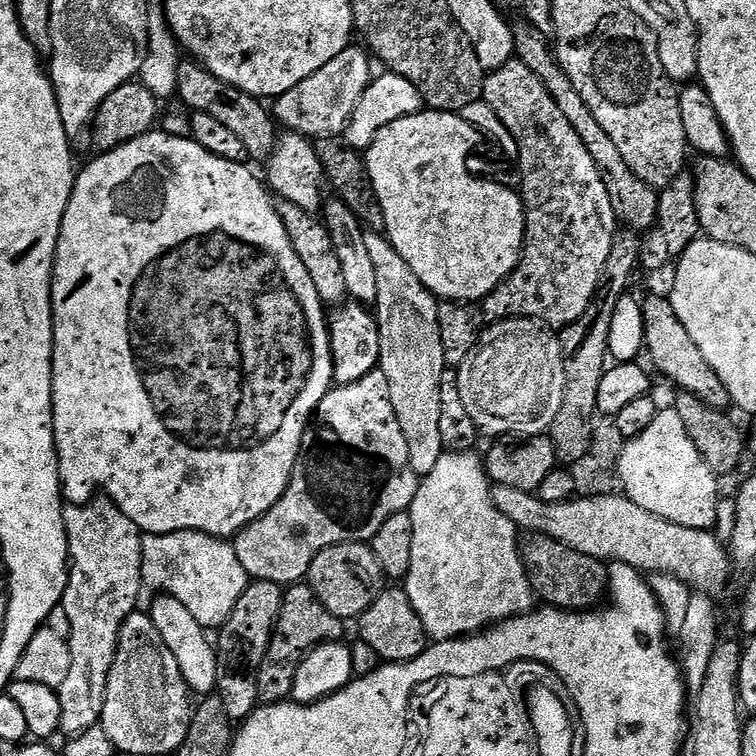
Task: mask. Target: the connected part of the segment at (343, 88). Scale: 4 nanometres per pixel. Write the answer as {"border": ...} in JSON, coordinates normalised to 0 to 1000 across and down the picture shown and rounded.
{"border":[[[471,62],[452,66],[452,71],[431,82],[426,93],[415,93],[405,108],[394,108],[389,119],[378,119],[378,124],[364,128],[361,138],[365,139],[358,139],[357,147],[372,171],[409,183],[454,181],[468,151],[468,140],[474,140],[474,130],[484,124],[487,112],[492,110],[488,70],[480,62]]]}

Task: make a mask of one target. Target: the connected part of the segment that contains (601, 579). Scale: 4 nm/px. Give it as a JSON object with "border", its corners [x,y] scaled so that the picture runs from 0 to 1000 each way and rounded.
{"border":[[[704,706],[697,712],[700,714],[694,713],[688,722],[688,741],[693,746],[705,790],[714,792],[716,788],[721,800],[745,804],[749,810],[776,810],[800,792],[806,767],[800,742],[765,733],[765,728],[754,728],[754,722],[726,709]]]}

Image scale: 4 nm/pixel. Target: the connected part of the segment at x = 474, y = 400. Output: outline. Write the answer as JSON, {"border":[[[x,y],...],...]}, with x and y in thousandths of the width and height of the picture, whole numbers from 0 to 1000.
{"border":[[[657,423],[636,438],[635,454],[622,474],[606,483],[603,492],[611,533],[631,573],[640,575],[642,571],[651,577],[646,579],[717,577],[729,567],[733,552],[743,537],[743,521],[749,516],[749,460],[746,466],[734,443],[739,444],[726,430],[716,429],[713,423]]]}

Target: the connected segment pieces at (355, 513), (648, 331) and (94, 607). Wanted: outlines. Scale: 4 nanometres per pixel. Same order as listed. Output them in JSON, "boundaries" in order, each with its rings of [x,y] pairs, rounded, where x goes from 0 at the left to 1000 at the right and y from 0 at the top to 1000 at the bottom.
{"boundaries":[[[[500,489],[491,492],[484,495],[484,500],[474,500],[474,505],[463,505],[434,515],[426,532],[418,540],[417,550],[402,569],[397,599],[376,656],[368,659],[368,664],[362,664],[362,669],[357,669],[357,675],[352,675],[352,680],[347,680],[340,688],[331,690],[321,701],[312,705],[306,716],[307,726],[310,733],[315,733],[315,743],[320,743],[320,754],[325,754],[325,759],[333,767],[351,767],[372,775],[398,771],[406,763],[415,738],[421,738],[421,733],[426,733],[426,728],[448,720],[491,717],[495,706],[500,706],[501,698],[509,693],[511,685],[521,685],[521,680],[541,676],[550,651],[556,647],[556,638],[557,631],[550,628],[548,616],[542,616],[542,590],[537,590],[537,574],[532,574],[532,563],[526,563],[526,548],[521,548],[521,537],[516,533],[516,505],[511,505],[511,495],[505,495]]],[[[882,390],[857,392],[851,393],[849,401],[852,405],[849,410],[852,466],[862,475],[861,485],[864,488],[868,485],[886,507],[896,508],[899,519],[918,521],[918,526],[934,532],[934,537],[940,540],[962,541],[968,534],[968,528],[955,500],[950,500],[950,495],[944,495],[944,489],[939,489],[939,479],[934,479],[934,474],[929,474],[929,463],[923,463],[918,447],[913,447],[913,442],[907,442],[907,431],[902,431],[897,415],[892,415],[888,396]]],[[[123,659],[114,667],[90,667],[85,675],[85,694],[87,696],[87,712],[90,713],[90,738],[93,750],[90,754],[90,774],[85,782],[85,792],[82,802],[87,807],[87,817],[93,817],[93,839],[90,840],[90,853],[93,854],[93,888],[87,902],[82,902],[82,907],[77,911],[79,917],[79,929],[82,931],[82,950],[79,955],[79,968],[86,975],[94,976],[108,972],[111,967],[119,966],[122,962],[131,959],[132,946],[135,944],[135,934],[140,923],[140,902],[146,892],[146,881],[151,878],[153,869],[153,857],[159,852],[159,835],[164,827],[164,819],[172,811],[181,808],[185,794],[185,783],[190,778],[190,766],[188,765],[188,705],[180,697],[177,690],[172,690],[172,685],[167,685],[167,680],[161,680],[161,675],[147,661],[142,659]]]]}

